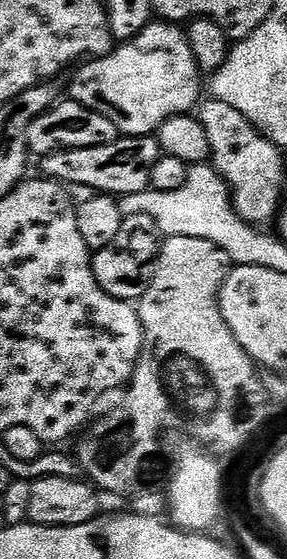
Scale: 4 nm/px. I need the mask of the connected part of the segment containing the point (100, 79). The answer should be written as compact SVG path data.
M153 20L134 39L117 44L105 57L97 57L84 64L75 70L77 73L72 77L71 100L90 111L98 111L98 115L106 115L106 119L114 123L117 134L126 137L151 137L162 123L166 123L166 119L183 113L191 114L201 100L202 74L196 66L194 51L190 51L187 32L176 23Z

